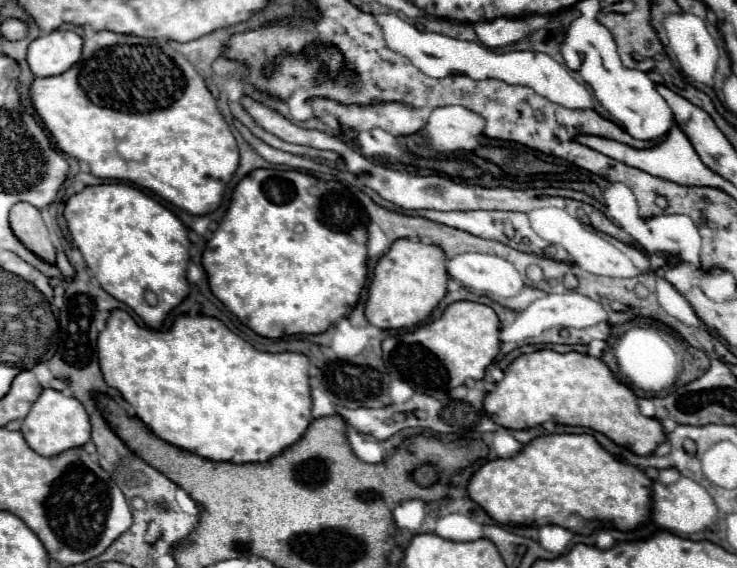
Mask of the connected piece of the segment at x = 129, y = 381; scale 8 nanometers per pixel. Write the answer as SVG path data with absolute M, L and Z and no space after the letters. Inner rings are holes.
M121 309L111 311L111 317L107 321L107 327L97 337L97 351L99 351L99 365L103 371L103 377L109 387L119 389L121 395L129 405L139 409L139 419L163 441L181 447L185 451L191 451L199 457L205 457L209 461L229 461L229 463L259 463L269 461L271 457L279 455L289 445L297 443L305 429L309 427L313 415L311 415L311 387L309 387L309 359L303 353L263 353L257 351L253 345L243 341L239 335L235 335L227 325L223 325L219 319L205 315L179 315L171 329L167 331L153 331L147 327L137 325L137 321Z

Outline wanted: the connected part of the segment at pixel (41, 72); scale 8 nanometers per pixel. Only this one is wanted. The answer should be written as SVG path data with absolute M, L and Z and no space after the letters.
M53 31L37 37L29 45L27 63L35 77L65 73L81 57L83 37L75 31Z

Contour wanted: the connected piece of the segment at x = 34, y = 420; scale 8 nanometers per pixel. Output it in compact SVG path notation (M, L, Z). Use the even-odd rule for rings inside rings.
M43 389L43 393L23 419L21 433L33 451L49 457L67 451L69 447L85 445L91 439L91 423L83 403L79 403L73 395L65 395L55 389Z

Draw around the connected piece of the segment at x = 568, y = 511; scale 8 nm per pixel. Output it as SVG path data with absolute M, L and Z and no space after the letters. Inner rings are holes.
M543 435L509 459L485 463L469 481L469 497L501 525L559 525L579 535L613 525L633 531L651 519L649 495L653 481L635 465L627 465L605 451L589 435Z

